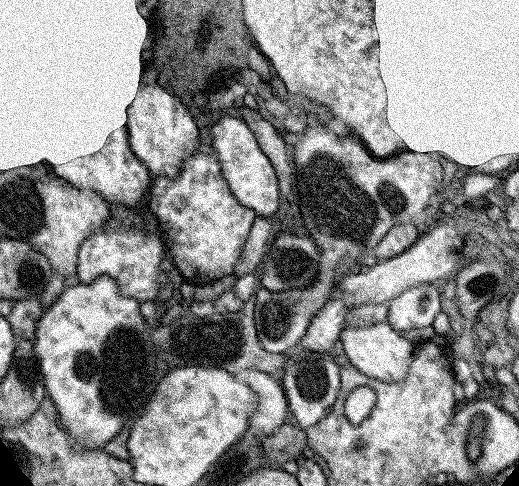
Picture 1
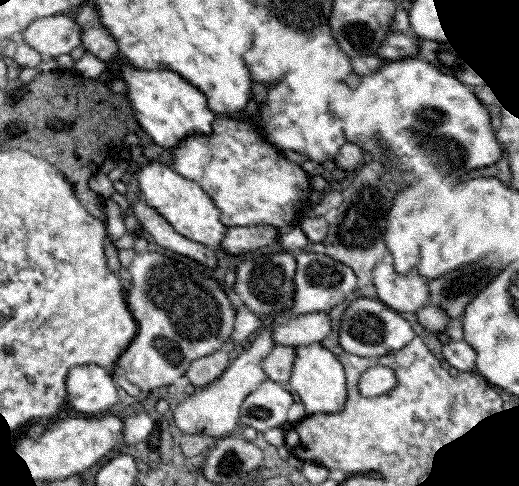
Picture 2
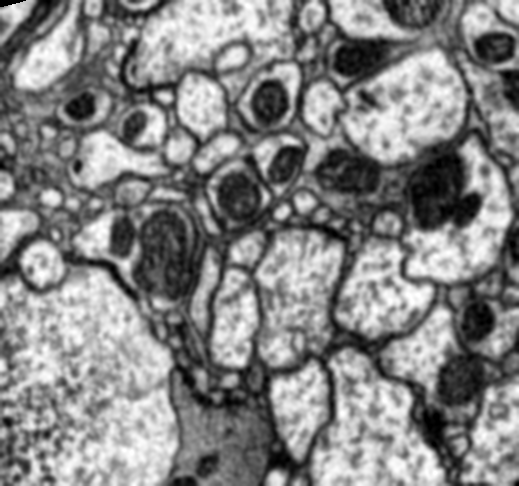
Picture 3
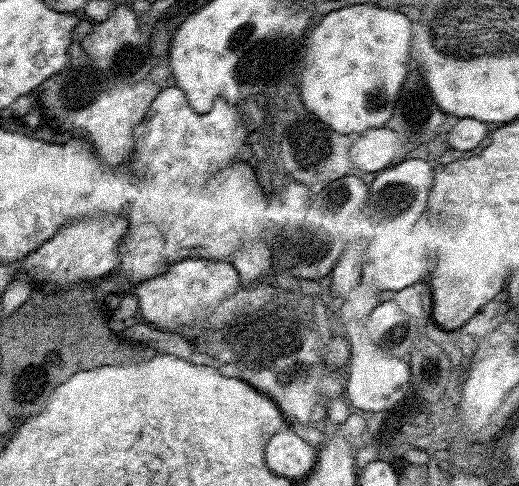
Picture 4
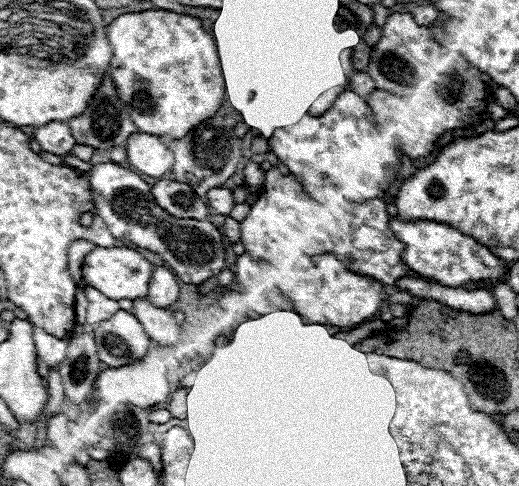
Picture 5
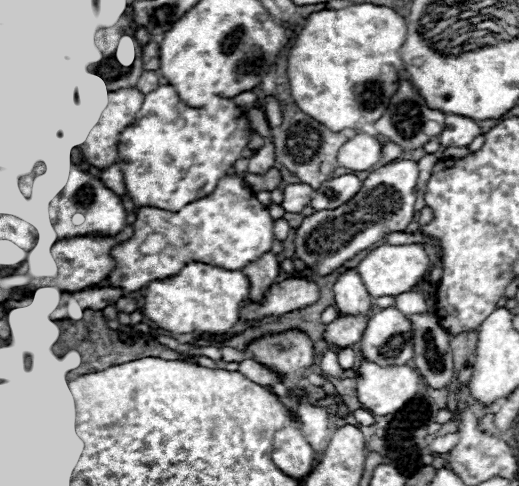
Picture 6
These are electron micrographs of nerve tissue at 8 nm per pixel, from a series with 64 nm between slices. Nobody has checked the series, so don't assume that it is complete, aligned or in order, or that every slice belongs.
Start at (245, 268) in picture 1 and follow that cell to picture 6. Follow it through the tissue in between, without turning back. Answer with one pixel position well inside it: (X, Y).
(262, 273)

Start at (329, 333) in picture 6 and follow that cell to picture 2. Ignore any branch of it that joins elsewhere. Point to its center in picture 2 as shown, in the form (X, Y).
(277, 365)

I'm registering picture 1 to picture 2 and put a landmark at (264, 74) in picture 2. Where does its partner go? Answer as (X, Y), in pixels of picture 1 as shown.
(99, 205)

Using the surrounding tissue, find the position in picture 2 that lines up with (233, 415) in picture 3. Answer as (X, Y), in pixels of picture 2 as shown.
(107, 144)

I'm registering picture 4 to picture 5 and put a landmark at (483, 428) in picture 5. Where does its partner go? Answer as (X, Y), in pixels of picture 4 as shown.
(34, 432)

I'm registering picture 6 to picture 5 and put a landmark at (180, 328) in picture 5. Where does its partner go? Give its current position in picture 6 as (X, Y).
(334, 322)

